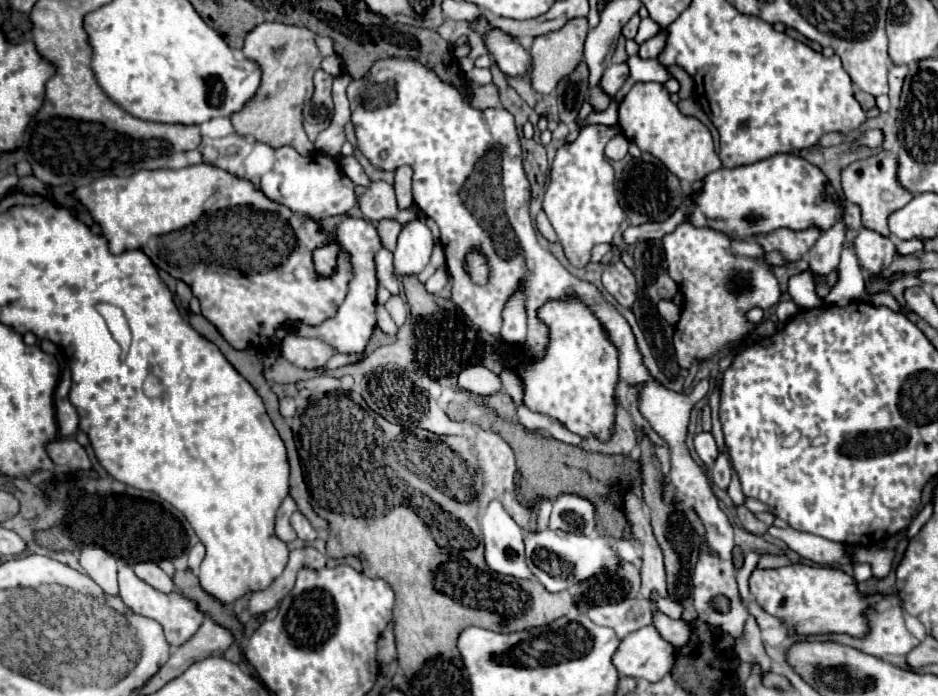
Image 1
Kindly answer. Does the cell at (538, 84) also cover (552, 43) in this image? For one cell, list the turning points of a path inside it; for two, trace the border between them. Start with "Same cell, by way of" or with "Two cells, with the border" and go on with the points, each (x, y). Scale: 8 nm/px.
Same cell, by way of (549, 64)

